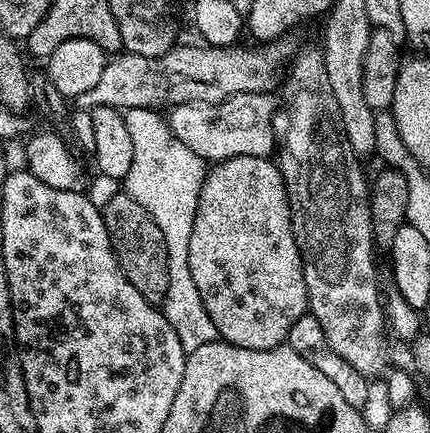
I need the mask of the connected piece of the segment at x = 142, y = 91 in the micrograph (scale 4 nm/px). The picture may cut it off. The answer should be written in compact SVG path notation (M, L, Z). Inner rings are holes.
M275 40L251 44L245 50L177 44L170 52L153 58L122 52L105 63L101 79L89 91L74 98L72 104L77 110L114 107L125 111L160 106L171 108L191 102L225 102L232 94L268 94L275 86L277 89L286 66L283 44L283 41Z

